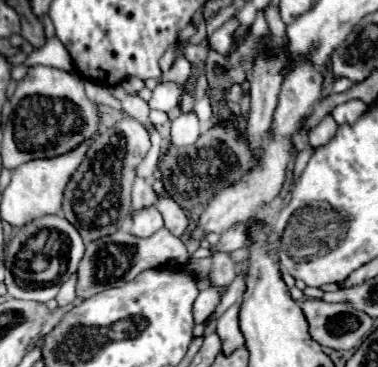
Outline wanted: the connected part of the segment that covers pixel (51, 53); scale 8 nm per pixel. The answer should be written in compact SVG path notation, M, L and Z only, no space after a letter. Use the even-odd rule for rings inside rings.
M54 36L54 38L48 40L40 50L32 52L24 64L26 64L26 66L44 64L44 66L60 68L60 70L70 70L70 68L72 68L72 58L68 56L68 52L64 50L64 46L62 46L62 44L56 40L56 36Z

